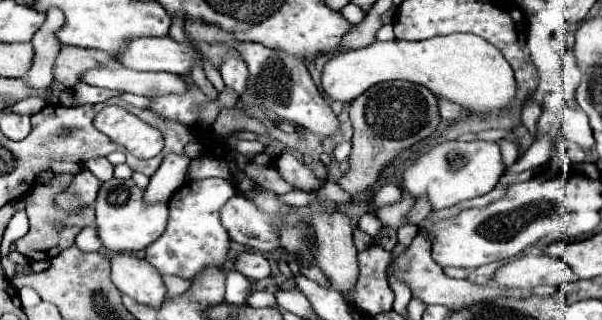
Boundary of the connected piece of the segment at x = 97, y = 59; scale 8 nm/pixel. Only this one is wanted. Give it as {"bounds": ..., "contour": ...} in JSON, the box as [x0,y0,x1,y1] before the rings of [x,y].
{"bounds":[54,46,114,88],"contour":[[[62,46],[54,66],[54,78],[62,82],[66,88],[74,88],[80,84],[82,72],[94,66],[110,66],[114,64],[114,54],[106,54],[100,50],[86,50],[74,46]]]}

